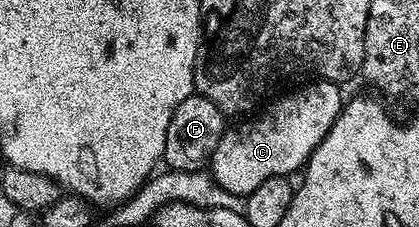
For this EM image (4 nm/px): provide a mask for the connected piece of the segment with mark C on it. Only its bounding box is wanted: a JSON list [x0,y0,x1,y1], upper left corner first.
[209,78,345,198]

